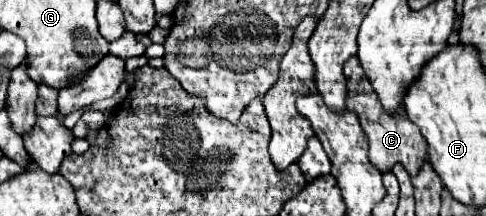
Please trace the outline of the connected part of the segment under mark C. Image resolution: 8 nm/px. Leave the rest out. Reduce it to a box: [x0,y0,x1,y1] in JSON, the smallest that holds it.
[344,56,426,176]

